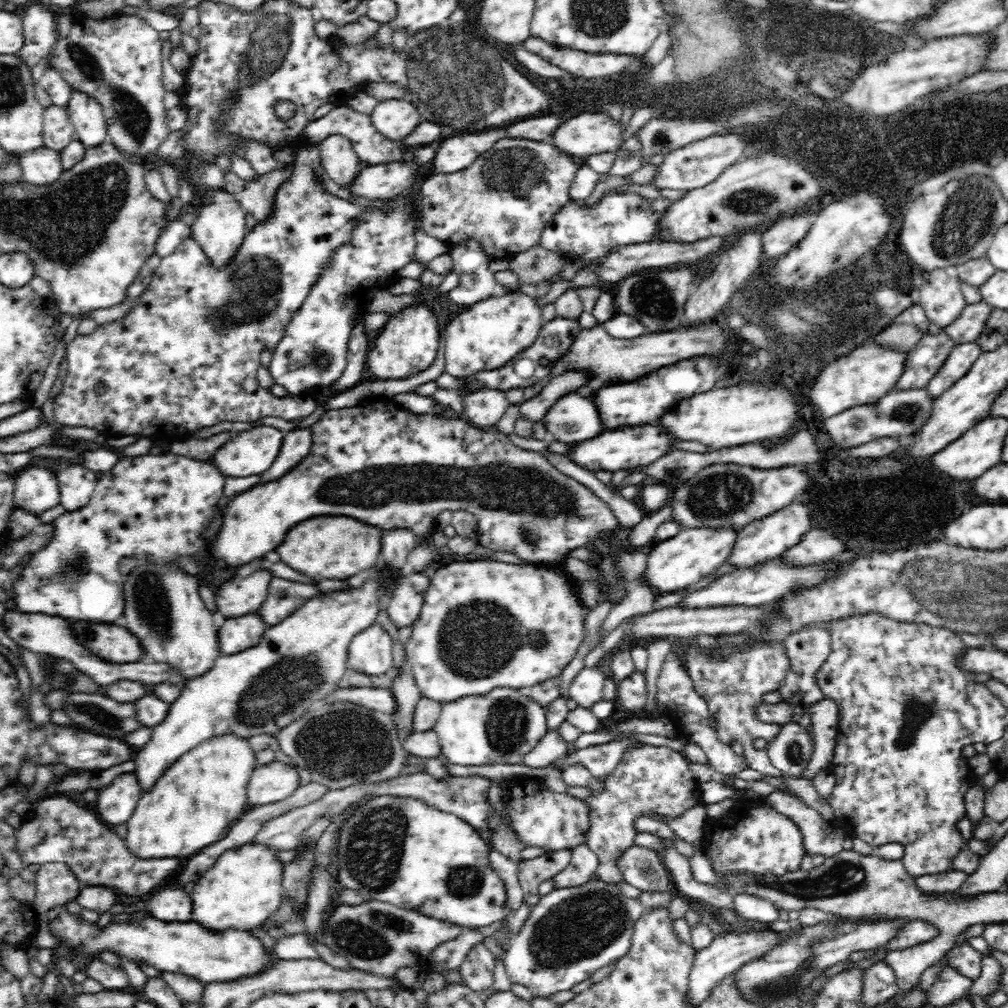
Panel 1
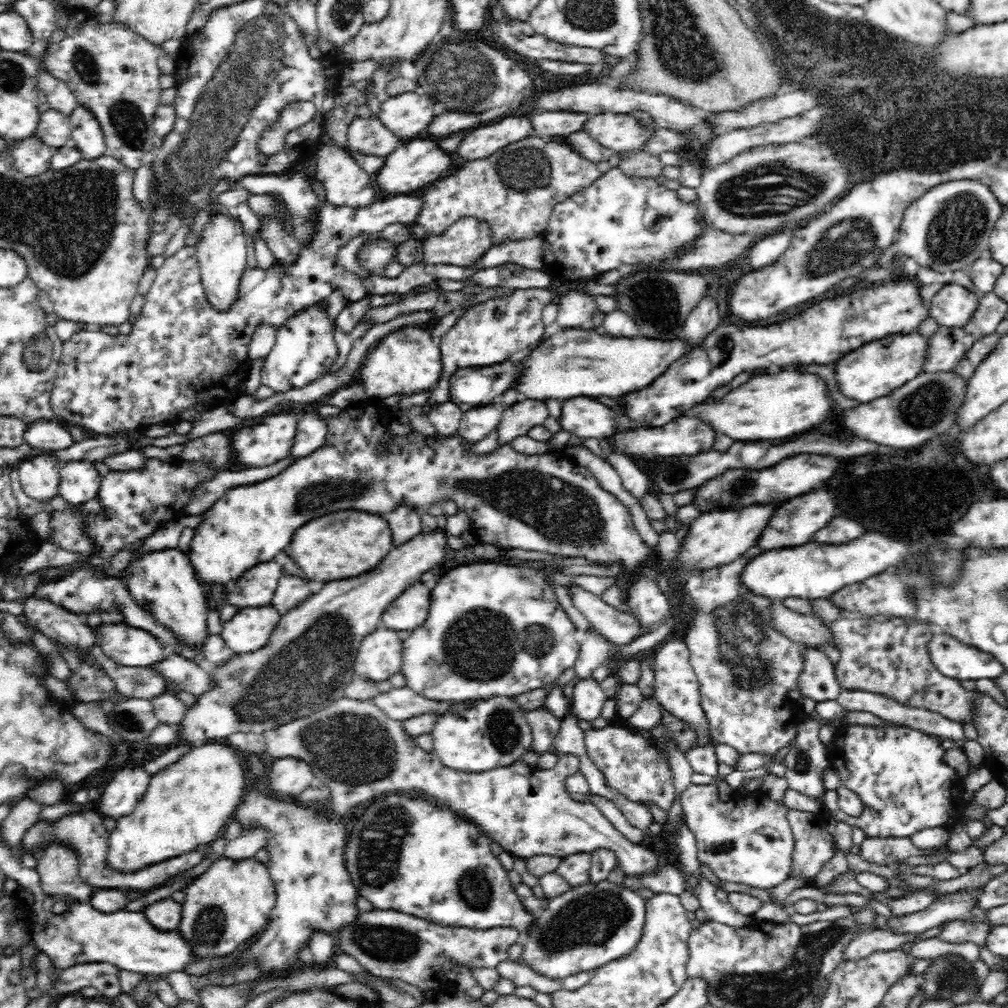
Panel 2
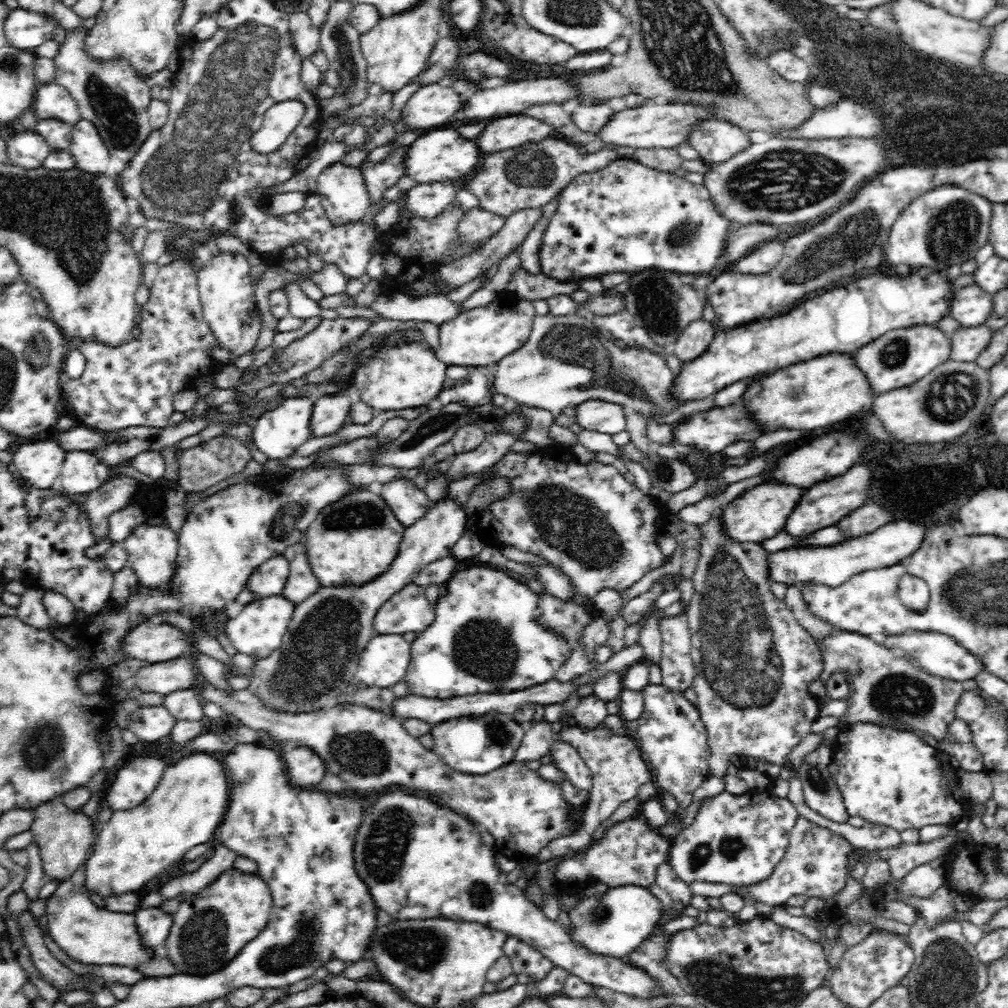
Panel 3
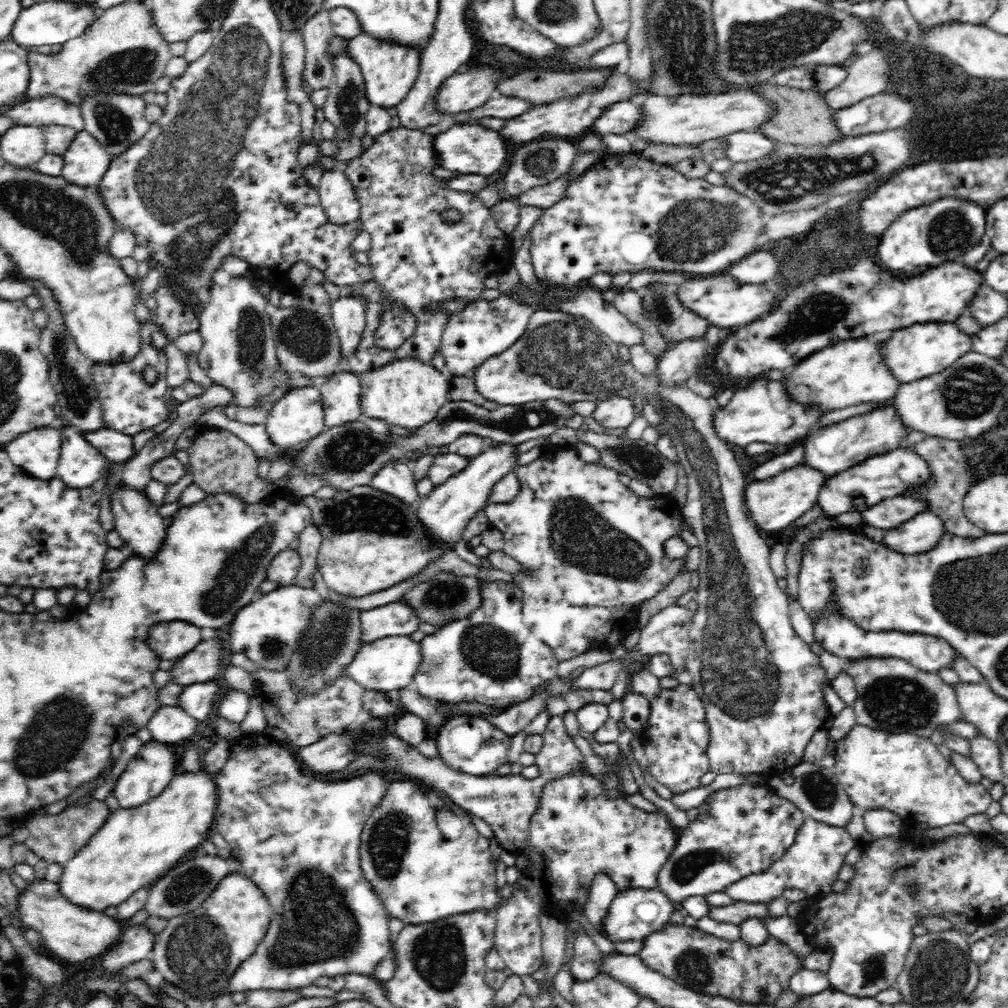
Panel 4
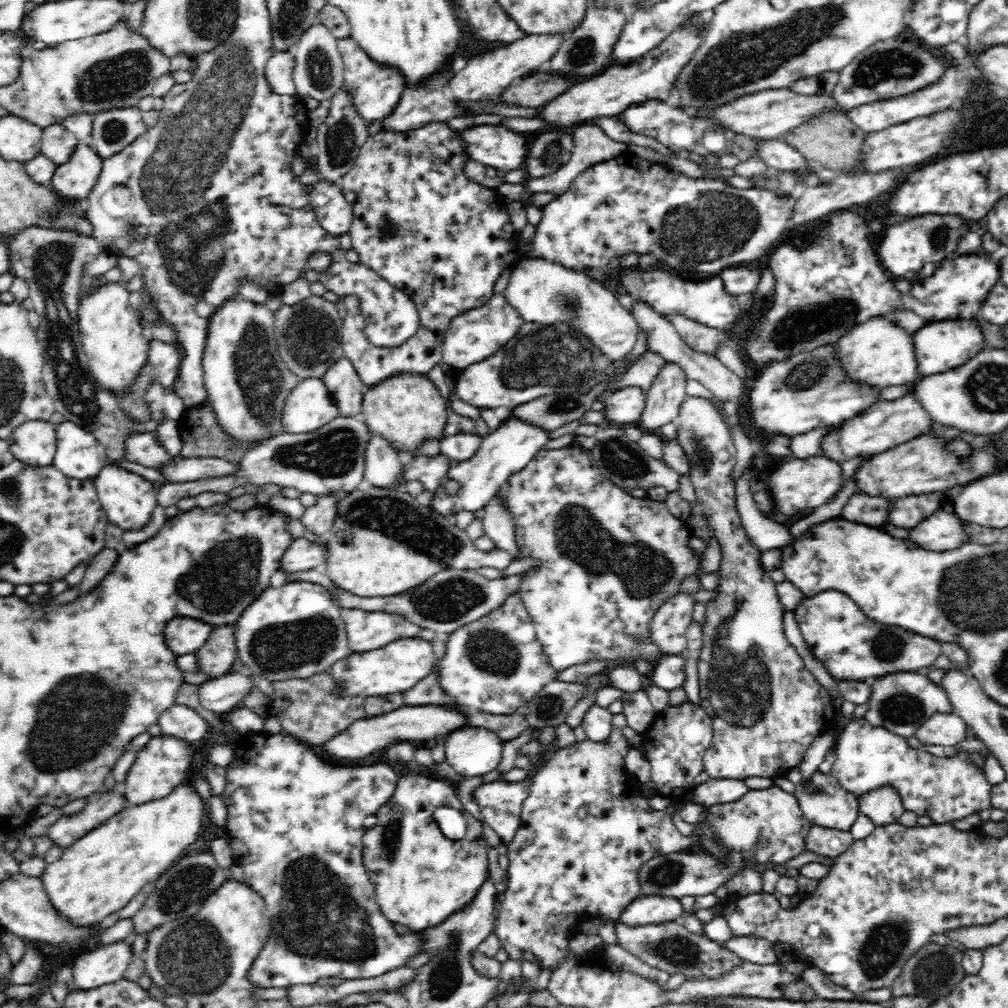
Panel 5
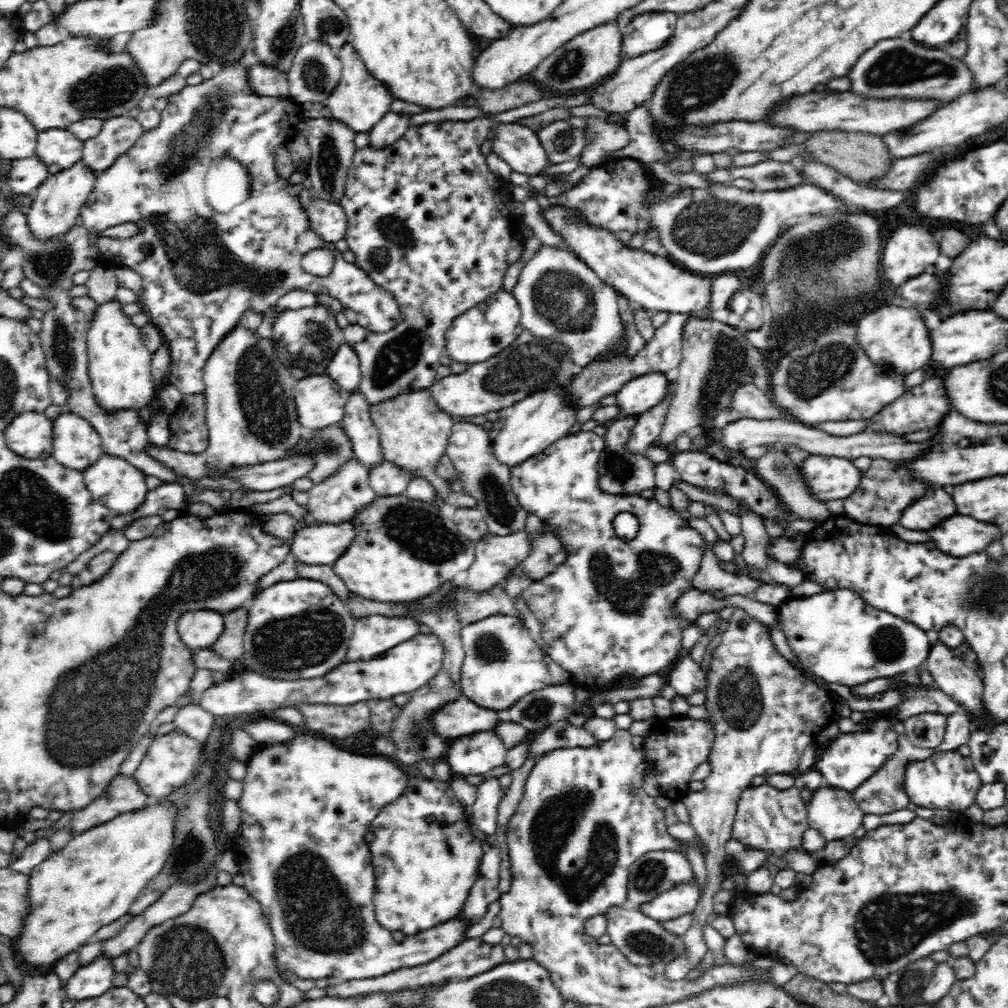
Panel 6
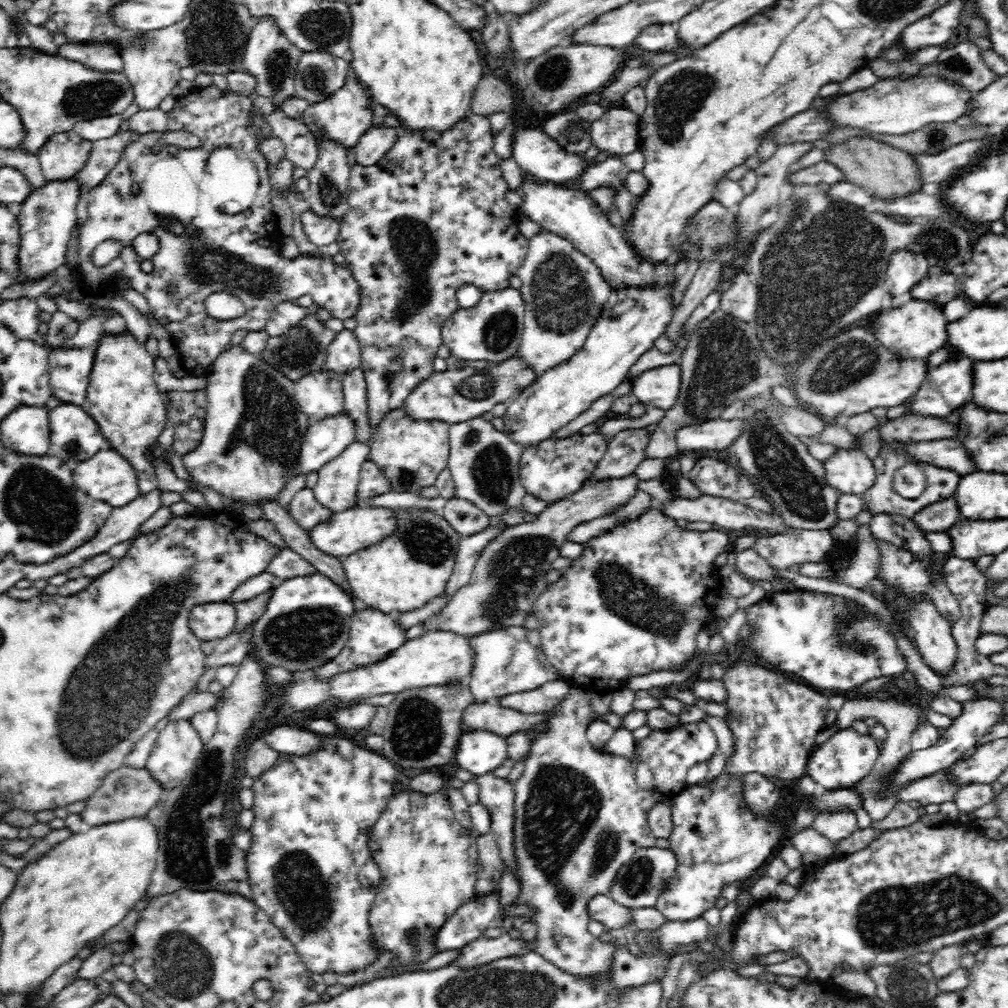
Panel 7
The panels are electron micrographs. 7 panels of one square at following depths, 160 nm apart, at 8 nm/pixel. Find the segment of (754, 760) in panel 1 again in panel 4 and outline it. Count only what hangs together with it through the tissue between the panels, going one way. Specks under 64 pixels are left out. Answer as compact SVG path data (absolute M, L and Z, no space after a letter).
M538 310L532 313L529 318L529 324L526 332L506 350L500 354L488 357L482 361L482 364L477 369L473 370L474 388L476 392L484 400L492 400L500 406L514 406L533 400L556 398L562 402L578 402L585 400L596 400L597 398L606 398L609 395L616 394L624 396L624 398L640 398L652 404L659 416L659 423L655 425L655 429L659 435L668 435L674 443L678 452L680 464L684 467L687 476L688 492L687 499L682 509L684 520L692 527L696 537L698 538L699 548L701 552L701 564L699 566L700 585L697 589L698 609L692 614L690 620L689 637L690 646L687 657L687 670L692 676L691 687L697 692L697 695L704 703L706 711L706 720L710 729L710 738L707 748L707 755L709 758L710 771L716 774L737 774L738 776L748 776L748 774L761 774L765 777L780 776L786 770L791 770L795 766L802 764L802 758L806 747L810 744L810 740L820 728L825 728L825 723L830 718L831 712L826 700L824 700L824 682L826 681L826 674L822 665L820 665L820 658L814 657L811 653L811 647L806 644L796 633L791 625L791 618L789 615L789 597L782 588L778 588L774 572L769 566L770 547L766 544L766 540L762 536L760 528L750 519L748 514L748 503L746 503L746 487L749 483L746 482L746 469L743 461L739 460L736 453L730 448L730 443L726 439L720 437L716 425L714 425L715 403L713 399L699 396L696 392L684 386L660 386L660 382L654 378L655 371L649 374L639 372L636 367L629 361L622 361L619 358L618 345L608 340L608 336L604 333L599 333L597 329L589 322L584 321L583 318L571 316L571 314L564 314L563 312L547 312L546 310Z

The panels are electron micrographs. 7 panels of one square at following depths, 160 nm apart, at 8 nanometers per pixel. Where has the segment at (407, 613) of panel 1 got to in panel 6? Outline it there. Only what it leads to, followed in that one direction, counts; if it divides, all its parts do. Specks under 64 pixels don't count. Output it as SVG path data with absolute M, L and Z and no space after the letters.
M372 614L354 618L354 634L347 646L343 663L367 662L414 638L419 623L412 618L388 618Z

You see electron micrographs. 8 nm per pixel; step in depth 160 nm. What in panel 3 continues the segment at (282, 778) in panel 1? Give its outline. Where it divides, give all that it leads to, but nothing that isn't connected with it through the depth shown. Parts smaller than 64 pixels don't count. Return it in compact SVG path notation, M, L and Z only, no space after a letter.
M306 745L290 747L282 752L282 756L290 781L298 785L318 785L327 774L326 761L318 751L314 751L314 747Z

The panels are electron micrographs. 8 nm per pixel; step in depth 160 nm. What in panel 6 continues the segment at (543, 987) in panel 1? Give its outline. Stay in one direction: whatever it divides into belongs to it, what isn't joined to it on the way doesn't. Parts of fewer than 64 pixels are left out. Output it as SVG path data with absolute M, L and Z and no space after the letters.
M692 877L687 883L678 883L670 890L642 904L640 911L656 921L680 918L691 914L700 900L700 880Z

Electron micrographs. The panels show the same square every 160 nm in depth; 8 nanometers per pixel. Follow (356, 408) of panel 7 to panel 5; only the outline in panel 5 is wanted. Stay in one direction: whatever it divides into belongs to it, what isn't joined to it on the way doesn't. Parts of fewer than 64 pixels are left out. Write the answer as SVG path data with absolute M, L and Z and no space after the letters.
M369 430L369 437L364 451L363 478L368 480L374 487L392 487L391 484L399 479L403 473L404 459L398 452L391 448L388 441L383 439L379 433Z

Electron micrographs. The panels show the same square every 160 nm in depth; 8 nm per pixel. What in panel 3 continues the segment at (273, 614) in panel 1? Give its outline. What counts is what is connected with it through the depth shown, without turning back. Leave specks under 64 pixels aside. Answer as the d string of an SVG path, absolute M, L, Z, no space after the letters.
M300 542L298 546L300 546L300 550L296 552L296 556L290 562L290 577L281 593L283 596L287 596L289 600L293 600L295 604L312 597L318 592L321 583L318 577L314 575L307 542Z

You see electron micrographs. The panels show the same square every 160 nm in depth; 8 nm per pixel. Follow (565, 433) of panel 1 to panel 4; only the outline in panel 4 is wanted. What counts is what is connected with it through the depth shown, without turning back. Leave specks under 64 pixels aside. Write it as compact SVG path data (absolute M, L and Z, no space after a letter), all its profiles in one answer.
M612 394L606 398L597 398L596 401L592 417L606 429L625 429L636 417L636 408L631 398Z

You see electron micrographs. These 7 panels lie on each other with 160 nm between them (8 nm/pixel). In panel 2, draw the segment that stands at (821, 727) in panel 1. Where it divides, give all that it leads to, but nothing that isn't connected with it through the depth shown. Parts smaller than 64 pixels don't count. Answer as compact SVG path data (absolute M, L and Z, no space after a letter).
M843 690L837 698L840 705L844 705L846 709L856 712L871 712L880 716L880 718L886 719L892 724L907 726L914 730L919 730L931 736L945 738L954 742L956 748L960 748L962 752L966 752L964 749L964 742L967 741L963 733L963 725L960 719L949 718L943 712L931 711L924 708L918 708L914 703L906 704L902 699L898 699L893 696L885 695L882 693L873 693L861 690Z

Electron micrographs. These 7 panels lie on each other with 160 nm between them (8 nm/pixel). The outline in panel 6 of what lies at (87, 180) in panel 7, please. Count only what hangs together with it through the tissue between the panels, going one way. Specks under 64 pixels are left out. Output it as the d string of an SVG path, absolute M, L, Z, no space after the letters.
M128 115L106 119L98 136L84 141L82 162L95 174L108 170L143 133L140 123Z

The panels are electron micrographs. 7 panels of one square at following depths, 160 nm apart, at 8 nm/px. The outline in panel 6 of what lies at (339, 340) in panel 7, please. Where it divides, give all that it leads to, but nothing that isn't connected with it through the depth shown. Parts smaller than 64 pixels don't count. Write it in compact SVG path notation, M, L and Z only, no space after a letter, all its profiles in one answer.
M342 341L326 367L326 374L346 392L359 388L362 378L360 359L352 345Z

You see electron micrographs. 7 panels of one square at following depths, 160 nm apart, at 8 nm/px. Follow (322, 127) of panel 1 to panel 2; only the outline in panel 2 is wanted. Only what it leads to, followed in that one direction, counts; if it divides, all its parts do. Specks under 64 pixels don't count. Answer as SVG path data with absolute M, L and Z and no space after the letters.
M374 116L354 119L348 126L347 139L354 151L385 157L407 141L383 126L383 123Z

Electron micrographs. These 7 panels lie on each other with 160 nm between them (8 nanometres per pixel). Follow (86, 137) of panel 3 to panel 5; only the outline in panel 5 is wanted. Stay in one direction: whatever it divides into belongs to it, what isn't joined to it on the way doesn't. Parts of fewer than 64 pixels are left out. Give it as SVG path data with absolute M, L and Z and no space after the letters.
M80 142L66 164L57 165L49 184L50 191L59 202L76 204L89 198L101 173L103 161Z

